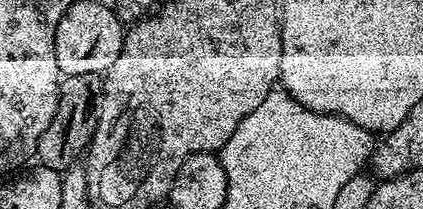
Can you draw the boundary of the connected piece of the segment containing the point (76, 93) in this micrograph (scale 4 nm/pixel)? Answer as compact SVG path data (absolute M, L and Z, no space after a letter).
M72 74L62 80L60 94L56 102L56 114L48 130L40 134L36 160L43 168L51 168L58 173L65 173L67 168L75 167L78 155L90 147L96 123L96 105L102 91L102 76L99 74Z

